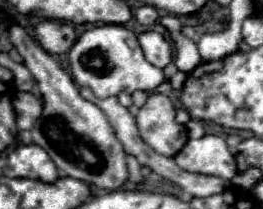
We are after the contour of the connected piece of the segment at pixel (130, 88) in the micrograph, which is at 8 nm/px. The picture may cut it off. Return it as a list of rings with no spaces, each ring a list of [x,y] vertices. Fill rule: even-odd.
[[[102,24],[93,27],[93,29],[87,29],[75,41],[75,45],[71,47],[69,63],[71,63],[71,73],[73,73],[75,83],[79,87],[91,89],[101,99],[103,97],[111,97],[111,95],[119,95],[121,91],[129,93],[129,95],[135,93],[135,91],[153,91],[153,89],[157,89],[165,81],[163,71],[157,69],[155,65],[151,65],[145,59],[135,33],[125,29],[124,25]],[[97,51],[105,59],[105,63],[107,63],[107,73],[103,73],[103,75],[97,75],[97,71],[93,71],[93,69],[89,69],[85,65],[85,57],[91,57]]]

